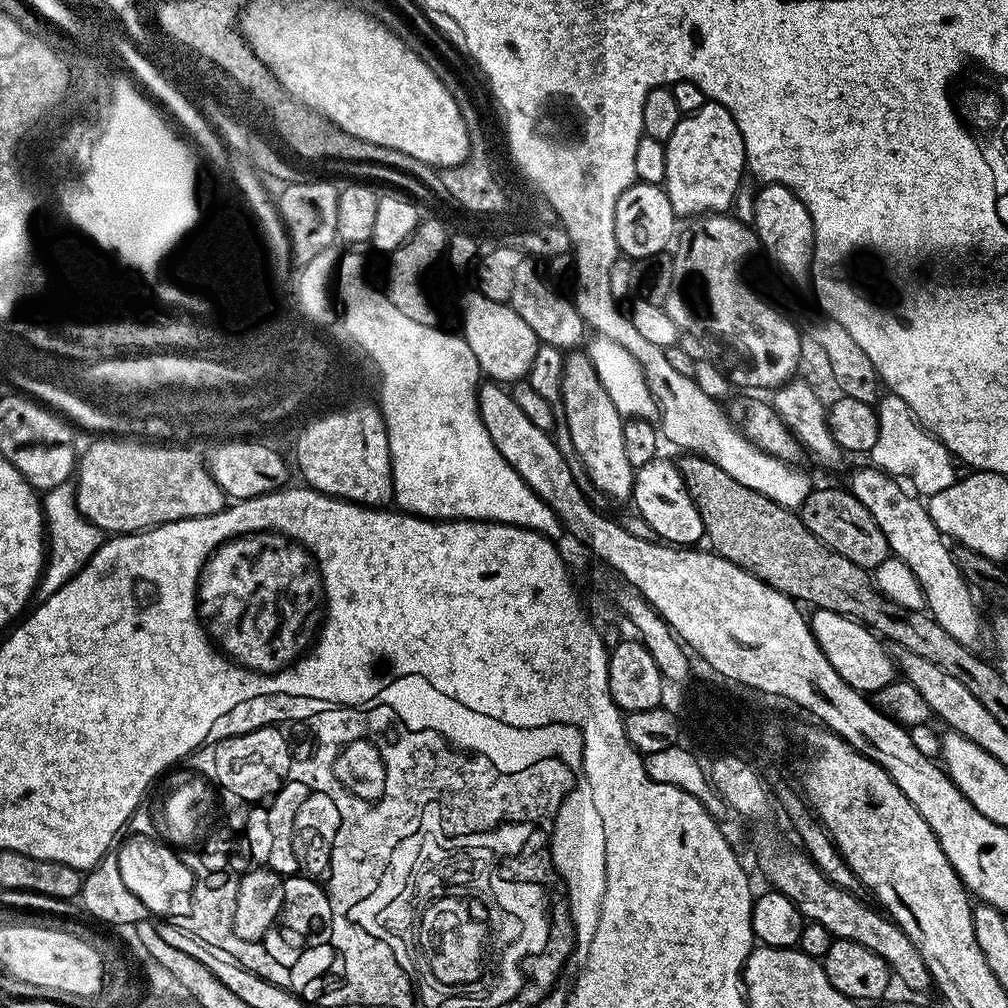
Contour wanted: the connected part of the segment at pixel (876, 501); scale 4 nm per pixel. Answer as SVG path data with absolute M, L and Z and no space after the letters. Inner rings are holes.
M875 466L867 467L853 474L850 485L852 495L858 497L866 510L870 510L870 518L874 518L882 534L886 534L889 553L895 559L906 562L914 578L918 578L924 591L927 611L938 622L938 626L942 626L942 630L946 630L954 642L973 650L979 649L980 639L984 636L984 620L976 605L977 597L958 570L953 549L947 548L946 537L938 530L938 526L934 526L925 501L907 487L904 489L904 484L897 477Z

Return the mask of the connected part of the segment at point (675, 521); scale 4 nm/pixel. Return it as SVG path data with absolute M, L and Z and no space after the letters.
M663 458L646 462L646 466L635 469L632 482L631 503L636 503L640 516L657 532L661 541L673 546L696 546L705 539L702 518L682 482L682 474L675 463Z

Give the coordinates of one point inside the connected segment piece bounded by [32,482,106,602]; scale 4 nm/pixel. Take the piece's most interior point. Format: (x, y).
(71, 539)

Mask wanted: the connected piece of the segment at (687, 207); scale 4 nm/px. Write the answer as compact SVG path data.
M706 102L697 112L681 115L680 121L670 134L665 150L665 176L662 183L664 193L670 198L670 206L677 217L691 218L706 212L727 213L740 188L740 179L746 176L744 143L742 134L730 114L721 104Z

